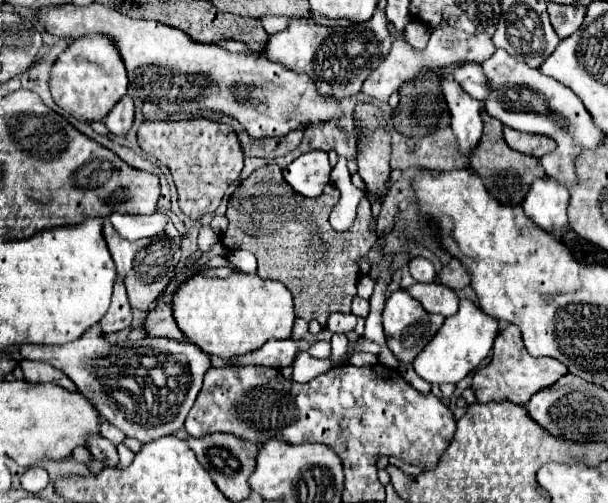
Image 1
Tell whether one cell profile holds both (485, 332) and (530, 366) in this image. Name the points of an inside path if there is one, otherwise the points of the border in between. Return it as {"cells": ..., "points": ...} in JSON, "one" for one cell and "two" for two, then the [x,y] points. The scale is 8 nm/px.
{"cells":"two","points":[[491,353],[494,345],[494,340],[496,339],[498,332],[500,332]]}

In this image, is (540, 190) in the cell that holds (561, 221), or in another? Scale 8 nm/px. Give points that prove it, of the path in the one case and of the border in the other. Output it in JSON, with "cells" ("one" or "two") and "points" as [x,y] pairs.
{"cells":"one","points":[[552,208]]}

